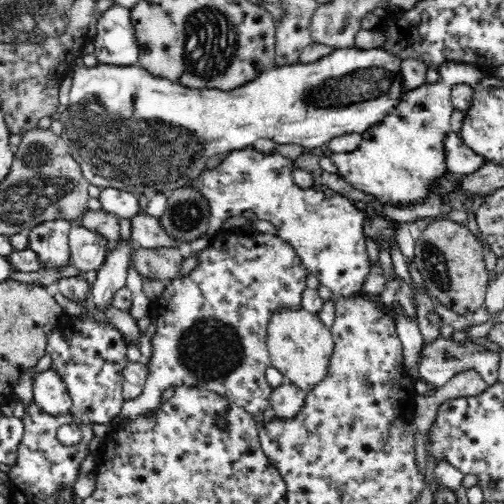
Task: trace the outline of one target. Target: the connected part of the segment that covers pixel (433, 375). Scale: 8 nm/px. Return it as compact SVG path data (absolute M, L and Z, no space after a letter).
M441 337L430 346L422 346L420 362L418 362L418 378L433 384L433 388L437 390L442 388L456 373L474 369L488 383L488 386L492 386L499 377L499 356L497 352L487 350L482 345L476 345L468 339L462 342L464 342L464 346L461 346L459 342L453 342L451 338L444 339Z

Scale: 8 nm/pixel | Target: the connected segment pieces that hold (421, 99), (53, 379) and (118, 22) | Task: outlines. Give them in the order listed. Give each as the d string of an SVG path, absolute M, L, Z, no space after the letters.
M446 61L437 70L441 78L436 83L426 82L409 90L379 123L361 134L362 142L354 152L328 152L338 168L337 174L378 202L396 207L419 205L430 196L436 180L447 174L444 142L455 111L452 88L456 84L467 84L476 90L486 73L476 65L451 61Z
M52 367L36 375L32 382L32 390L35 404L50 415L65 415L73 408L62 375Z
M117 4L110 6L107 12L102 14L96 24L98 32L92 40L98 64L138 65L140 47L134 35L134 23L130 16L130 9Z

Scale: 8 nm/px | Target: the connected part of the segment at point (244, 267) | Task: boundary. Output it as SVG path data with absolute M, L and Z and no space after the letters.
M218 229L201 244L197 254L199 263L187 276L166 282L162 296L150 304L150 318L156 325L156 336L151 340L152 355L147 362L148 376L143 392L123 403L122 420L136 420L140 416L156 413L162 405L162 394L170 386L203 388L229 402L244 408L260 427L271 418L270 396L272 385L267 381L266 370L271 364L267 347L267 329L272 314L281 309L301 310L302 294L307 287L309 271L296 249L278 234L248 235L240 229Z

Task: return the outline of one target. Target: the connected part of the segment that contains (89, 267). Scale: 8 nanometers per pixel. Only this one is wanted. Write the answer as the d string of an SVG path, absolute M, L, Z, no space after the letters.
M72 226L68 236L71 264L82 274L98 271L106 261L109 240L86 228Z

